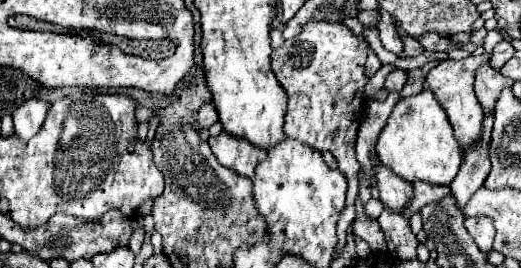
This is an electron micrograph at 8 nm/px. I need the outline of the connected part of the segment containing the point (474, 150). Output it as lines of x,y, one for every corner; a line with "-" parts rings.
485,112
483,118
483,132
479,142
475,142
467,152
465,152
465,162
451,182
451,194
455,196
457,204
463,206
467,200
483,186
485,178
489,176
491,162
489,162
489,142
491,142
491,130
493,130
493,114

